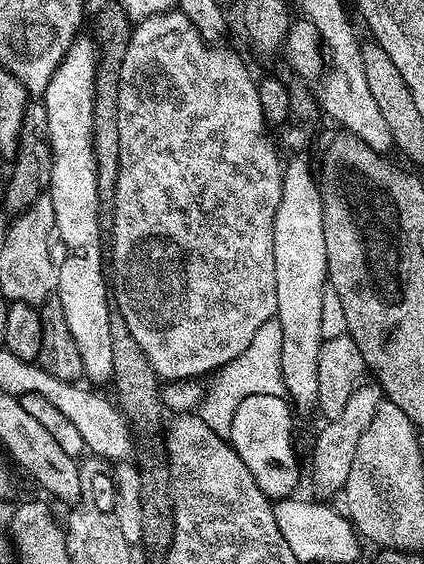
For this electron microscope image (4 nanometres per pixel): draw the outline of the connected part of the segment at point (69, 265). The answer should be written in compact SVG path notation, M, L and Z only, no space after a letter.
M79 37L66 50L62 63L56 68L52 80L48 84L44 101L48 120L44 124L44 133L52 152L52 172L48 197L52 200L54 209L54 230L56 238L66 245L70 255L61 259L58 266L58 288L56 296L60 304L64 304L64 320L68 320L68 328L76 340L80 352L80 360L84 360L83 375L94 382L109 383L114 377L112 372L112 298L108 293L108 278L102 275L102 210L104 204L98 195L96 184L96 152L94 151L94 136L92 134L92 102L94 100L94 77L100 51L89 37Z

